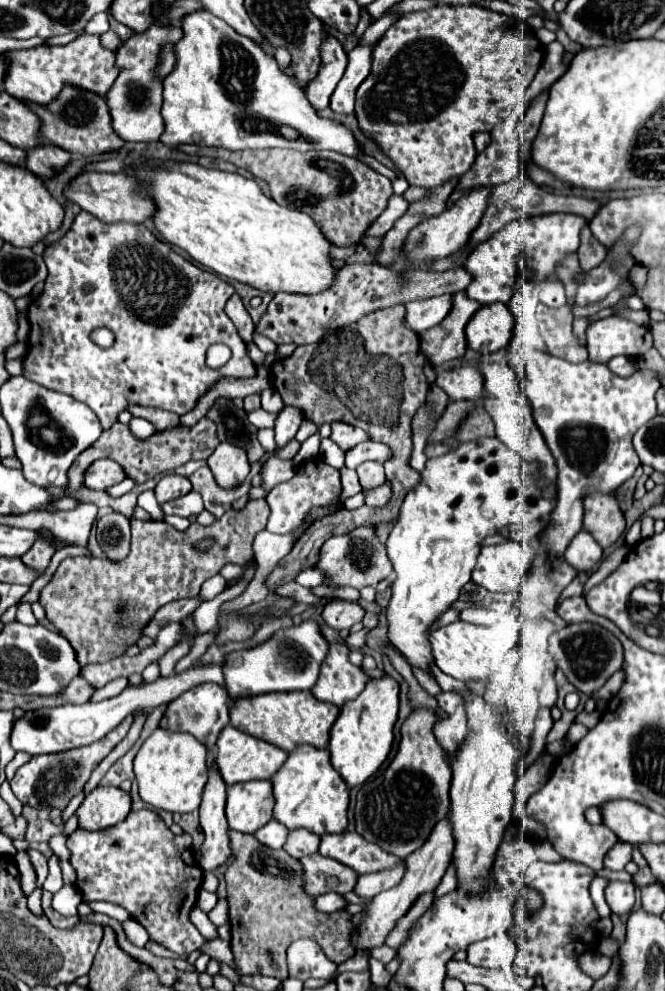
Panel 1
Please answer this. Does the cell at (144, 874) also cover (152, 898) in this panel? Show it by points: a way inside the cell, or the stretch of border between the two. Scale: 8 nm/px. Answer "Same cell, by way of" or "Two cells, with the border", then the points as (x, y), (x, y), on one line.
Same cell, by way of (152, 890)

